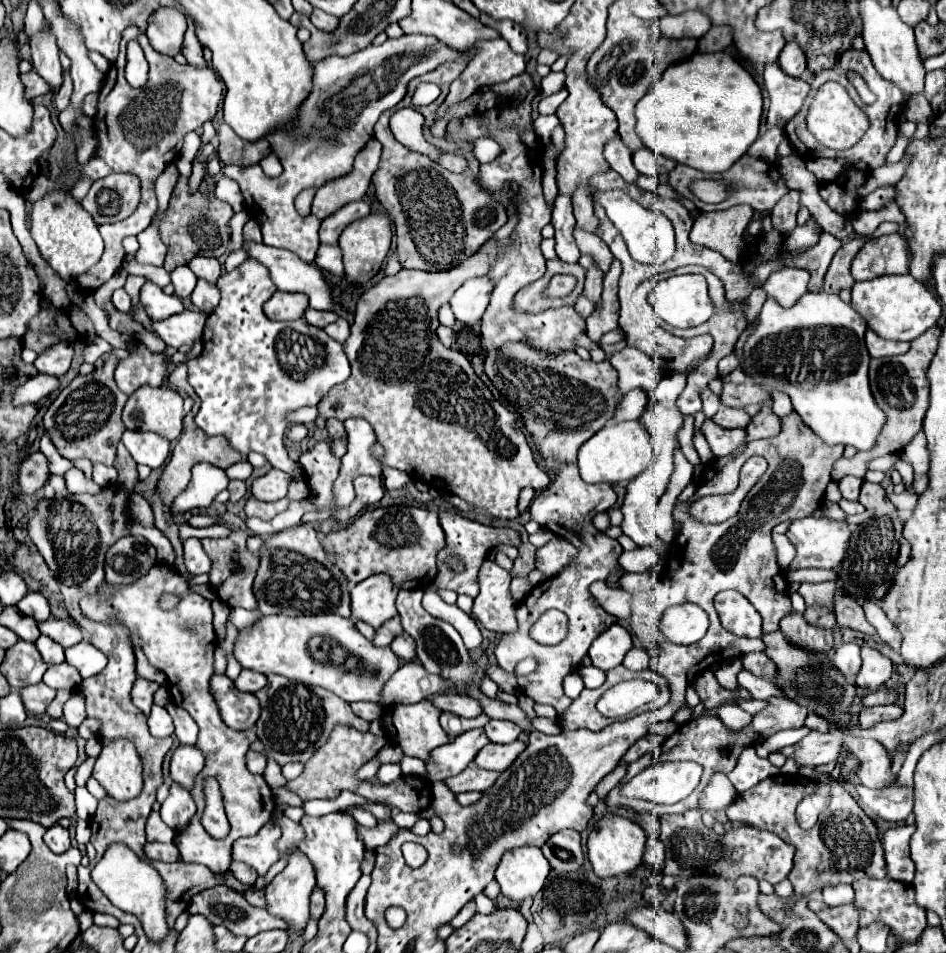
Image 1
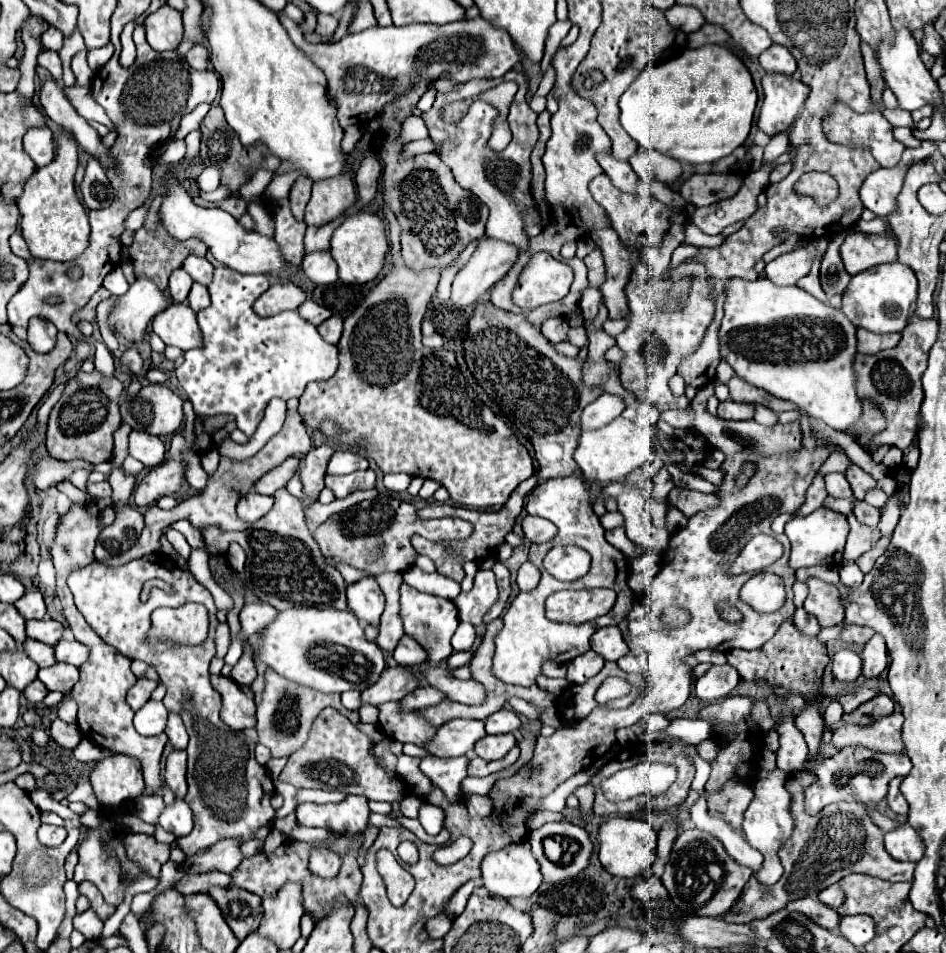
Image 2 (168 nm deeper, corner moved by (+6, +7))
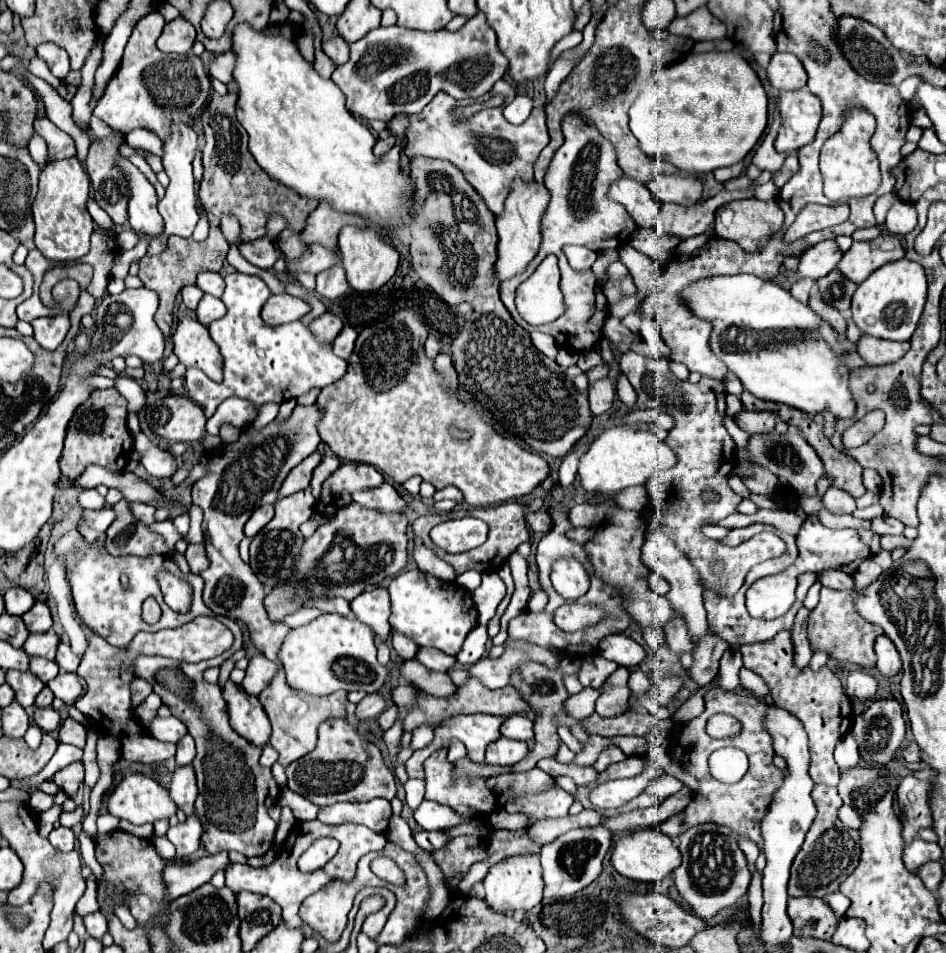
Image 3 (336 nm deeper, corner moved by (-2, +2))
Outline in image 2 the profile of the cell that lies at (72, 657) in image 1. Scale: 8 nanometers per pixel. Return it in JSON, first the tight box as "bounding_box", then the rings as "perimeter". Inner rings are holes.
{"bounding_box":[54,639,88,667],"perimeter":[[[62,639],[54,645],[54,649],[56,649],[56,659],[58,661],[72,663],[76,667],[86,663],[86,659],[88,659],[88,647],[74,641],[74,639]]]}

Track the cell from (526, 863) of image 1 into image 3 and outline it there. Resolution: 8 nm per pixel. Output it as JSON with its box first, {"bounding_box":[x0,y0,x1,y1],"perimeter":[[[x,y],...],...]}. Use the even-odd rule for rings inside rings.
{"bounding_box":[482,856,542,912],"perimeter":[[[512,856],[490,868],[486,878],[482,880],[484,900],[494,912],[516,912],[530,910],[542,902],[542,872],[538,856]]]}

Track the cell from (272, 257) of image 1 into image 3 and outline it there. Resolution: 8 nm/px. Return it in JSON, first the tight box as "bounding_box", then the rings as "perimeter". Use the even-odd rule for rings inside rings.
{"bounding_box":[158,124,198,236],"perimeter":[[[172,124],[172,136],[164,140],[164,156],[162,164],[170,178],[170,184],[166,188],[164,200],[158,202],[158,210],[166,222],[166,232],[176,236],[192,236],[196,224],[198,224],[198,198],[194,190],[194,178],[192,178],[192,160],[196,152],[196,132],[188,124]]]}

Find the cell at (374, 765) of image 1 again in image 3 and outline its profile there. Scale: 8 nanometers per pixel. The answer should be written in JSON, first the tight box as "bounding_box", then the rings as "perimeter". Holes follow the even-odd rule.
{"bounding_box":[412,726,434,750],"perimeter":[[[428,726],[414,728],[412,730],[412,748],[414,750],[424,748],[428,742],[432,742],[432,738],[434,738],[434,728],[428,728]]]}

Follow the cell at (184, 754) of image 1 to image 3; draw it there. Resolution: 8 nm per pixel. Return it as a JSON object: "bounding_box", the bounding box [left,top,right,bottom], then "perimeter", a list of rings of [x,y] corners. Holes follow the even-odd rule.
{"bounding_box":[170,766,198,816],"perimeter":[[[180,766],[174,770],[170,782],[170,796],[186,816],[194,814],[198,786],[196,786],[196,776],[192,766]]]}

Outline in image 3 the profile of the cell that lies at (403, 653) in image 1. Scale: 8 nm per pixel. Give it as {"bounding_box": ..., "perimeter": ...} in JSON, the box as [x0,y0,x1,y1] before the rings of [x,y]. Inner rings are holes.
{"bounding_box":[416,648,456,672],"perimeter":[[[420,648],[416,660],[422,662],[426,668],[436,670],[436,672],[448,672],[456,664],[454,656],[448,656],[436,648]]]}

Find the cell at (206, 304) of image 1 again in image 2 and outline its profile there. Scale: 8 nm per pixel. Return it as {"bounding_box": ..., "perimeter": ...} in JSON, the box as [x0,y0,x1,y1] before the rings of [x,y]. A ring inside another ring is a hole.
{"bounding_box":[188,283,210,311],"perimeter":[[[194,283],[192,289],[190,289],[190,295],[188,295],[188,303],[194,311],[200,311],[200,309],[206,309],[210,305],[210,295],[208,295],[208,289],[200,283]]]}

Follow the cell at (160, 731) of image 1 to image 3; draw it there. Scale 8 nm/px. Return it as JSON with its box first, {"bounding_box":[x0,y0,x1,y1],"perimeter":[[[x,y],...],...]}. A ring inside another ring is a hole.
{"bounding_box":[148,716,188,744],"perimeter":[[[156,716],[156,718],[150,722],[148,730],[150,730],[150,734],[156,736],[158,740],[162,740],[162,742],[174,742],[174,744],[188,734],[188,728],[186,728],[178,718],[174,718],[174,716],[170,716],[170,718],[160,718],[160,716]]]}

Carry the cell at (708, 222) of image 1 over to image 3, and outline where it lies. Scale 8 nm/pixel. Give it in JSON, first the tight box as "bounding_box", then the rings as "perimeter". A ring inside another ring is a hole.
{"bounding_box":[716,200,784,252],"perimeter":[[[736,200],[730,202],[730,208],[734,212],[730,226],[722,224],[720,212],[716,214],[716,234],[720,238],[738,242],[746,252],[762,248],[784,222],[784,212],[776,202]]]}

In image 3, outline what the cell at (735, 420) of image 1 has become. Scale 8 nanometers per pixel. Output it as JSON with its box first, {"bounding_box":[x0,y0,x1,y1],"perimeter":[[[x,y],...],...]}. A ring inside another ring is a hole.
{"bounding_box":[734,410,776,434],"perimeter":[[[742,410],[734,418],[734,422],[748,434],[772,432],[774,424],[776,424],[776,416],[772,412],[748,412],[748,410]]]}

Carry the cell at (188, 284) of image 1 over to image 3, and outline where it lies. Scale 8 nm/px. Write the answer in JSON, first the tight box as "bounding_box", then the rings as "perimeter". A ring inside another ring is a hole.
{"bounding_box":[182,286,204,310],"perimeter":[[[184,286],[182,288],[182,302],[186,304],[188,310],[196,310],[202,296],[204,296],[204,292],[198,286]]]}

